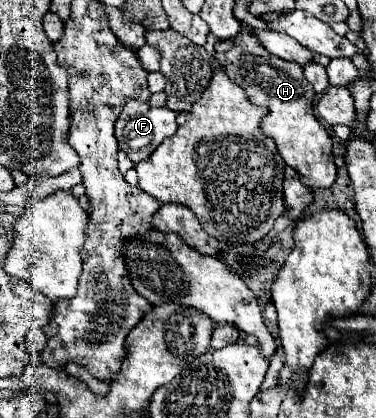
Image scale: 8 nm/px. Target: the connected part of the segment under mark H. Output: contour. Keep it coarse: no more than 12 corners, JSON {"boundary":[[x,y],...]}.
{"boundary":[[248,28],[216,60],[268,106],[260,124],[312,190],[336,182],[332,138],[300,64]]}

